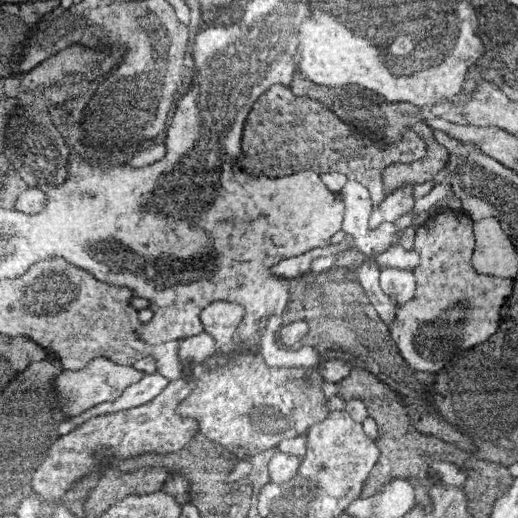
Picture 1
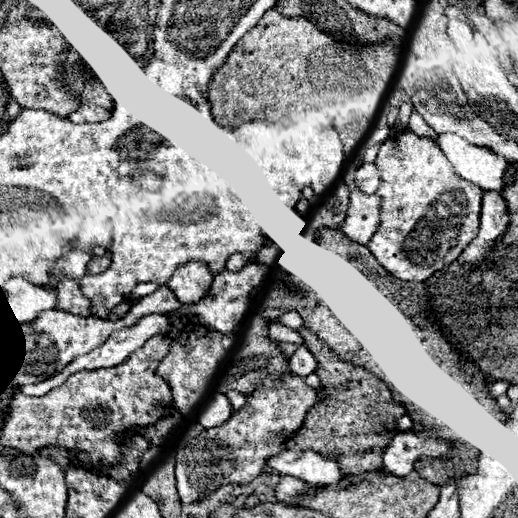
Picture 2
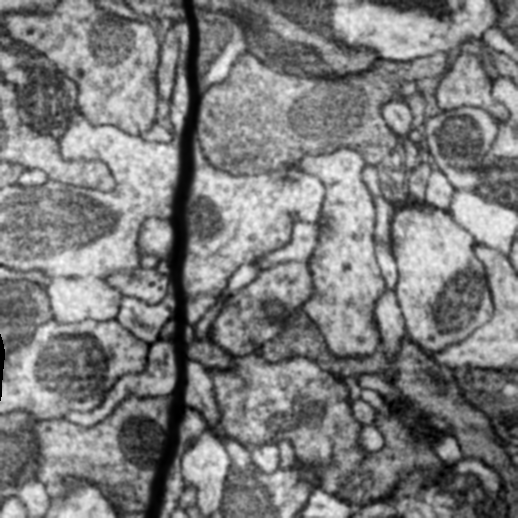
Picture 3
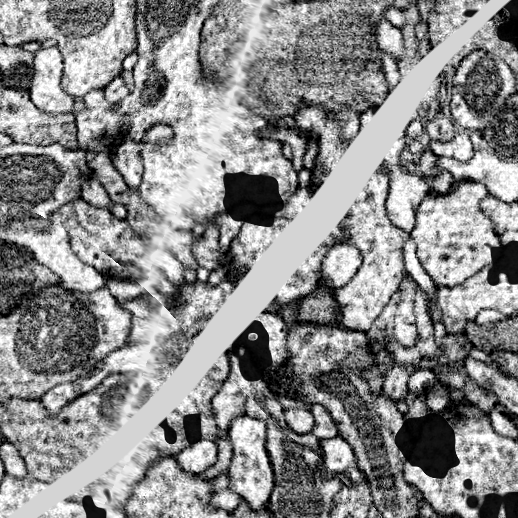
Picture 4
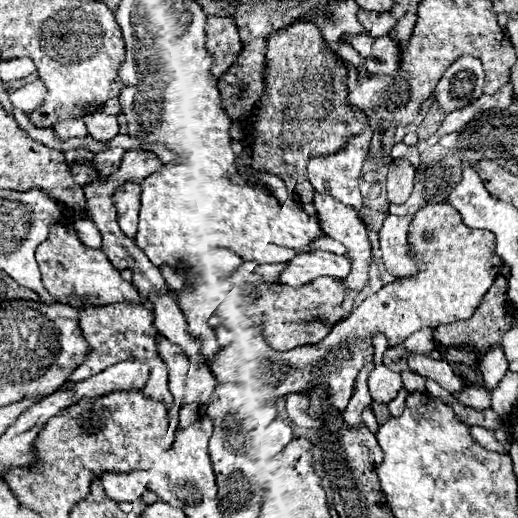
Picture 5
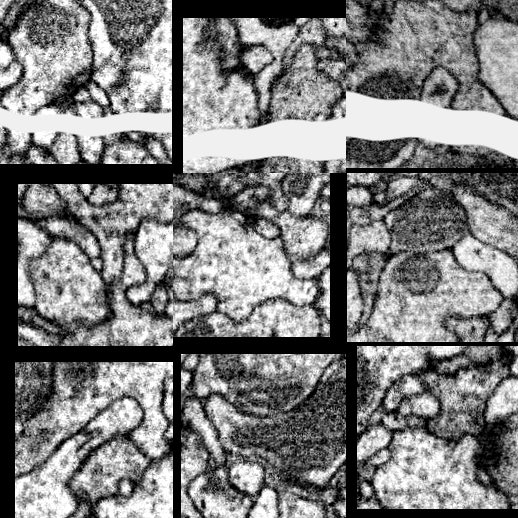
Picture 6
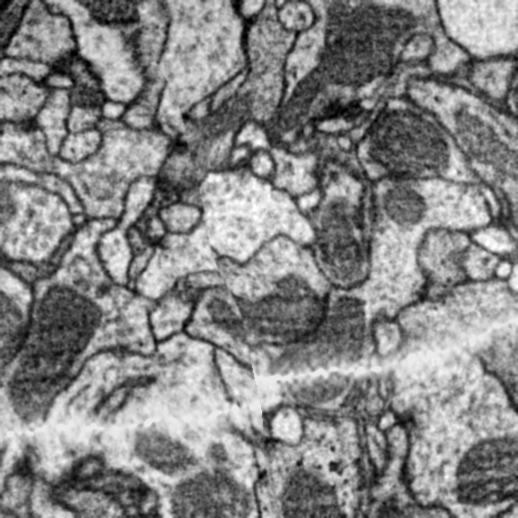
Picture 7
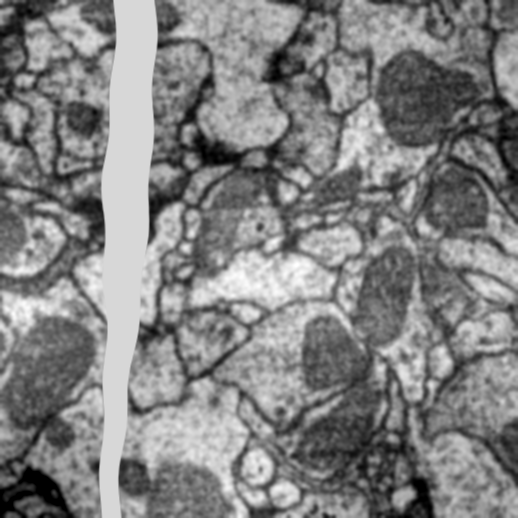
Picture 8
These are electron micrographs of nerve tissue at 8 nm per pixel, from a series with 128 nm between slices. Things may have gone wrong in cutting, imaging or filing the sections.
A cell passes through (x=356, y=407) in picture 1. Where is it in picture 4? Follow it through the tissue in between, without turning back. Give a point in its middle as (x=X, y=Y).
(x=396, y=385)

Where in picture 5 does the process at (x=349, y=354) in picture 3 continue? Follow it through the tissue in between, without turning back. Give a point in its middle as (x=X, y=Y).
(x=340, y=222)

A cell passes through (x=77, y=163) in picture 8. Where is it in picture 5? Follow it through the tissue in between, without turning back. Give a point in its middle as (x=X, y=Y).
(x=85, y=174)

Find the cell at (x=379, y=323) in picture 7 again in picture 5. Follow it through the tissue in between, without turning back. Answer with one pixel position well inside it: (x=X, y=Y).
(x=439, y=371)

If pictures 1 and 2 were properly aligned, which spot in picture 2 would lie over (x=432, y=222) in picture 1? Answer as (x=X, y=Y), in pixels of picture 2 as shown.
(x=396, y=138)

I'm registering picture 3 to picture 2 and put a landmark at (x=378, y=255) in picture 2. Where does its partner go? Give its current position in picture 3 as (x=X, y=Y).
(x=401, y=329)

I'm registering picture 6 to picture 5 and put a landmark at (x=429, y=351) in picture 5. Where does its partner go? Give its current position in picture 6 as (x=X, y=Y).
(x=426, y=388)

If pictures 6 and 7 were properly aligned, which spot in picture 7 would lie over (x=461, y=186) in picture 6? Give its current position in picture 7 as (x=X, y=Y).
(x=436, y=107)

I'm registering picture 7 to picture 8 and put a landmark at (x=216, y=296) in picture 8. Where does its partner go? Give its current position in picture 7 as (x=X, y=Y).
(x=183, y=264)

